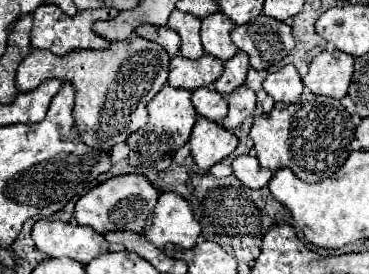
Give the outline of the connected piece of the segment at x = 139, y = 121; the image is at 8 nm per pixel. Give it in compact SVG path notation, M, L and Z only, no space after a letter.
M132 37L130 41L116 41L106 51L72 51L66 57L56 57L50 51L30 51L16 71L18 93L34 91L48 79L60 79L74 85L74 121L80 139L98 151L110 151L112 145L126 141L126 137L146 125L146 103L166 83L168 53L146 39Z

